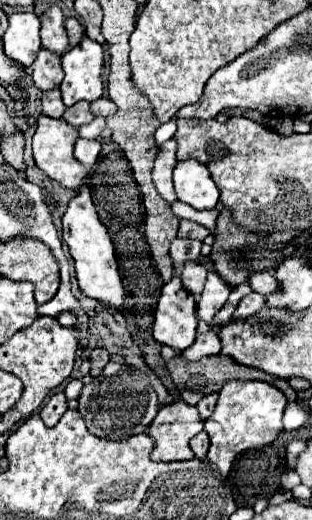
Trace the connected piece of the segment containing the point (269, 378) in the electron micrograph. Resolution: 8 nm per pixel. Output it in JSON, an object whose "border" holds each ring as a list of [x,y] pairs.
{"border":[[[212,355],[212,357],[206,357],[206,359],[200,359],[196,363],[190,363],[186,361],[184,357],[174,357],[172,361],[168,361],[168,371],[170,371],[170,377],[174,381],[174,385],[178,387],[180,391],[180,397],[188,403],[188,405],[196,405],[202,397],[210,395],[210,393],[218,393],[222,389],[222,385],[230,379],[256,379],[256,381],[266,381],[274,387],[278,387],[288,401],[296,401],[296,391],[288,385],[286,379],[278,379],[274,375],[266,375],[264,371],[258,371],[254,367],[246,367],[246,365],[238,365],[234,363],[234,359],[230,357],[224,357],[224,355]]]}

